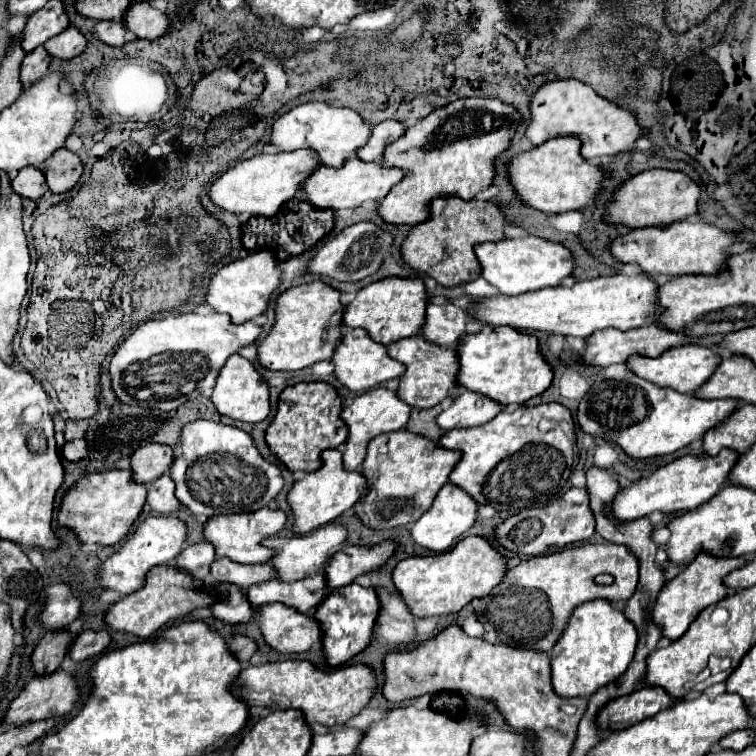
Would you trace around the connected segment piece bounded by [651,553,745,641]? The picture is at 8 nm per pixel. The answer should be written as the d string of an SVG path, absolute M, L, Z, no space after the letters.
M699 553L687 565L687 571L681 571L675 579L665 583L657 595L657 601L651 609L651 617L653 623L661 627L661 635L671 641L679 639L705 607L725 599L729 595L729 589L723 585L723 577L741 565L745 565L743 559L715 559L709 553Z

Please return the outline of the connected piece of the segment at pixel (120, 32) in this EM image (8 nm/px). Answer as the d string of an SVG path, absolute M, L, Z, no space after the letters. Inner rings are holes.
M97 21L97 25L93 27L93 33L105 45L123 45L125 43L125 39L123 39L125 29L123 29L121 21Z

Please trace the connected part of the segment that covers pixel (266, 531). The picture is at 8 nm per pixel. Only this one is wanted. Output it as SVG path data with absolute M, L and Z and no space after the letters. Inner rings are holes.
M261 507L253 513L241 511L241 513L231 513L231 515L213 515L207 519L203 527L203 537L215 547L217 557L227 557L237 563L267 563L269 557L273 555L271 549L263 547L261 541L269 535L275 535L281 531L285 525L285 513L269 507Z

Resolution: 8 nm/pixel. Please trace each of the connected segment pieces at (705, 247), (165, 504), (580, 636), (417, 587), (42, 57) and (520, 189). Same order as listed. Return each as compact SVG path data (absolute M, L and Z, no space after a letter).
M677 221L667 227L631 229L611 241L609 251L619 263L637 263L645 275L689 275L689 273L719 273L725 265L725 249L735 243L733 233L725 233L703 221Z
M163 473L159 479L145 485L147 487L147 505L157 513L171 513L179 509L179 501L175 497L175 483L169 473Z
M607 599L581 603L573 609L565 631L551 649L551 685L561 697L589 697L595 689L615 681L631 663L635 653L635 629L623 619L619 609L611 607Z
M465 537L445 553L399 561L393 569L393 583L413 617L433 617L457 613L475 597L489 595L503 573L505 559L483 537Z
M37 47L35 51L27 53L23 63L21 63L21 83L23 83L23 87L29 87L35 81L39 81L47 73L49 61L51 61L51 57L47 55L47 51L43 47Z
M555 137L529 151L523 151L507 161L507 173L517 197L527 207L543 213L575 211L589 205L595 199L603 179L599 167L579 157L579 139L575 137Z

